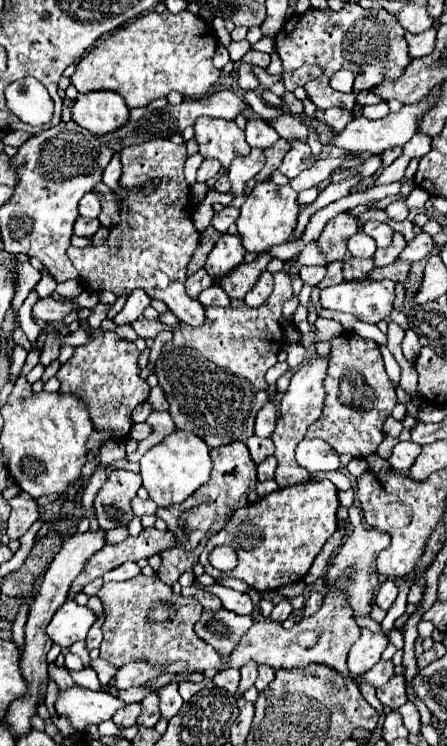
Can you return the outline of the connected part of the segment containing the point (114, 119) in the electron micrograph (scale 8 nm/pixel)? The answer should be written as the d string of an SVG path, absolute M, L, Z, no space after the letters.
M115 92L79 94L71 114L81 128L87 128L99 136L119 130L129 120L129 108L123 102L123 96Z

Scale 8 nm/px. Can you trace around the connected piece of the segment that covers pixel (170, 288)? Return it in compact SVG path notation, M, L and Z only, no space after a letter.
M153 138L121 150L121 186L143 186L151 178L159 178L161 182L147 198L141 194L129 194L123 200L121 222L109 230L109 238L103 246L69 246L67 256L77 268L79 282L85 290L109 290L121 296L125 292L141 288L151 298L165 302L167 308L179 318L179 322L199 328L205 322L205 306L201 306L199 300L191 300L185 294L183 286L187 264L195 252L199 236L197 228L193 226L193 220L189 218L189 184L183 176L185 160L185 146L175 144L167 138Z

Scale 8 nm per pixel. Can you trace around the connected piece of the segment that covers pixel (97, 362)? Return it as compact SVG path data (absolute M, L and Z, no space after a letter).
M79 320L79 326L89 332L89 342L77 346L73 356L65 364L61 364L57 372L57 378L61 382L59 392L73 394L85 402L97 432L109 432L111 438L123 440L125 436L129 436L129 430L133 426L133 410L149 398L151 390L147 380L141 378L141 368L137 364L141 352L133 342L119 338L115 332L91 328L87 320Z

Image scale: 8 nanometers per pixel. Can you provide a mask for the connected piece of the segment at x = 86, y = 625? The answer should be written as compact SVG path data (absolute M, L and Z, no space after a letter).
M67 600L49 622L47 634L55 644L67 648L87 638L87 632L95 624L95 618L97 616L89 606L79 606L75 600Z

